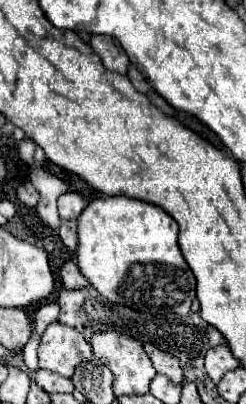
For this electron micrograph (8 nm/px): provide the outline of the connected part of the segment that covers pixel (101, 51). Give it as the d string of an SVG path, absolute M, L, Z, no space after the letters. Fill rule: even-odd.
M91 35L91 41L89 41L91 49L101 57L103 65L109 69L109 71L115 71L115 73L127 73L127 67L129 67L129 59L123 51L123 47L119 45L117 39L109 37L101 37L101 35Z

